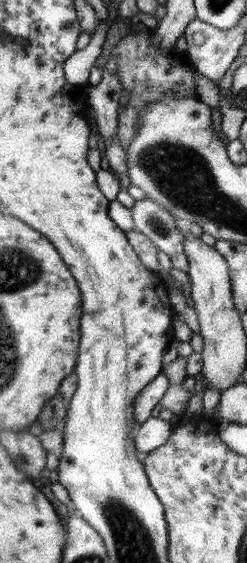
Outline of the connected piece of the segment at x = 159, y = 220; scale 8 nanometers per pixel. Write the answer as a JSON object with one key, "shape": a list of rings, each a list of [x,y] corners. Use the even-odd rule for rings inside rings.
{"shape":[[[148,198],[137,200],[131,208],[133,226],[144,233],[156,246],[171,258],[171,264],[187,272],[189,262],[184,250],[185,239],[178,230],[175,218],[167,210]]]}

